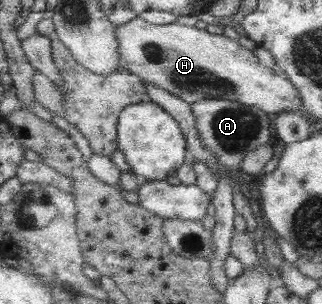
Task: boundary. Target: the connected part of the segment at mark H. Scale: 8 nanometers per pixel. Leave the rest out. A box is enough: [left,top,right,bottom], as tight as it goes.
[116,16,303,115]

